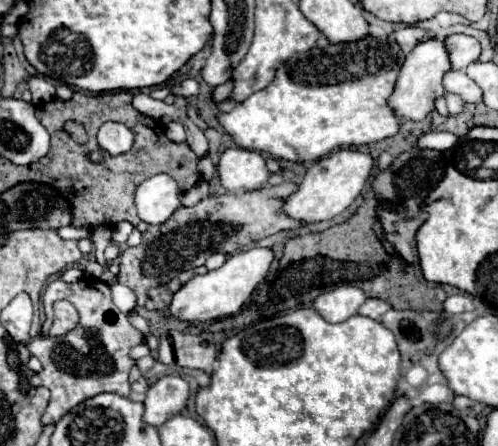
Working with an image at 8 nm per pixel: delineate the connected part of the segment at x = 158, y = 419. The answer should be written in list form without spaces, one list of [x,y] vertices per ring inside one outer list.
[[[175,375],[161,377],[147,391],[143,421],[147,421],[147,425],[151,427],[159,427],[173,415],[179,415],[187,407],[187,399],[189,399],[189,385],[185,379]]]

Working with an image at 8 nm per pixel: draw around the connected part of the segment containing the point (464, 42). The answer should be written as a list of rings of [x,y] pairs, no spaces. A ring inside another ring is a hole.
[[[449,35],[445,37],[445,49],[453,69],[465,69],[469,63],[477,61],[481,45],[475,37],[469,35]]]

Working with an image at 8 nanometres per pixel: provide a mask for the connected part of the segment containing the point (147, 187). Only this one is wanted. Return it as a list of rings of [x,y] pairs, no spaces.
[[[153,175],[137,187],[135,205],[141,221],[149,225],[165,223],[179,207],[179,189],[171,175]]]

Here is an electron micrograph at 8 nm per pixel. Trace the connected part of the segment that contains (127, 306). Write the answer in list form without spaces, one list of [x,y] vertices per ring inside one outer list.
[[[119,283],[113,285],[113,301],[119,307],[119,311],[125,315],[137,309],[137,295],[129,287],[123,287]]]

